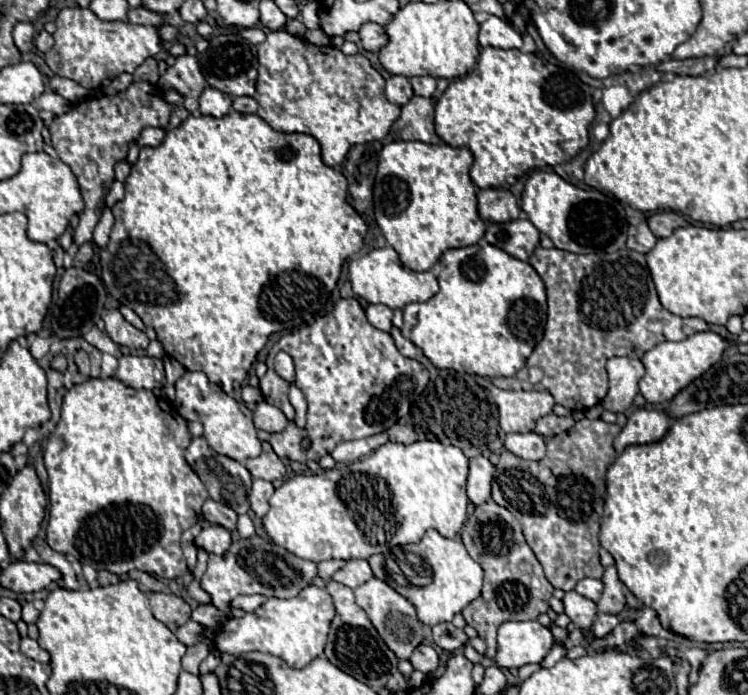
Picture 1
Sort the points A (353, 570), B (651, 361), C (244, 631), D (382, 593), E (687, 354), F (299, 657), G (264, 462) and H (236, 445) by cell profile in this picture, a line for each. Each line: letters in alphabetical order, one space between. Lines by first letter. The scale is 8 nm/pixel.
A
B E
C F
D
G
H

